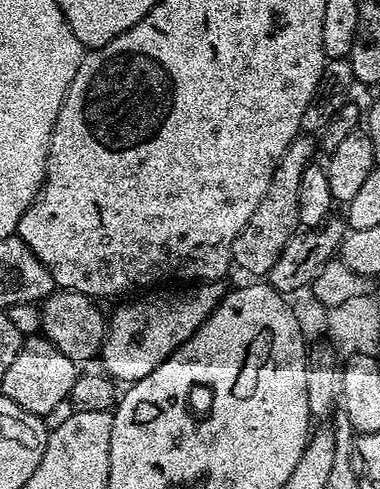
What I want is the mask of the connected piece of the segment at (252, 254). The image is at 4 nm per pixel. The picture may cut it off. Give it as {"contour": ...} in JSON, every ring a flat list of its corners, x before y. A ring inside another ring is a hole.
{"contour":[[308,138,293,140,292,145,286,150,286,154,282,154,282,158,270,178,270,186,266,190,262,202,258,202,258,210,254,210,250,222,244,227,242,234,238,234,232,247,232,259,235,267,249,272,252,275,249,277,267,277,274,262,278,262,282,250,286,250,290,238,295,236,301,227,298,198,302,190,302,174,314,160,312,144,304,139]]}

